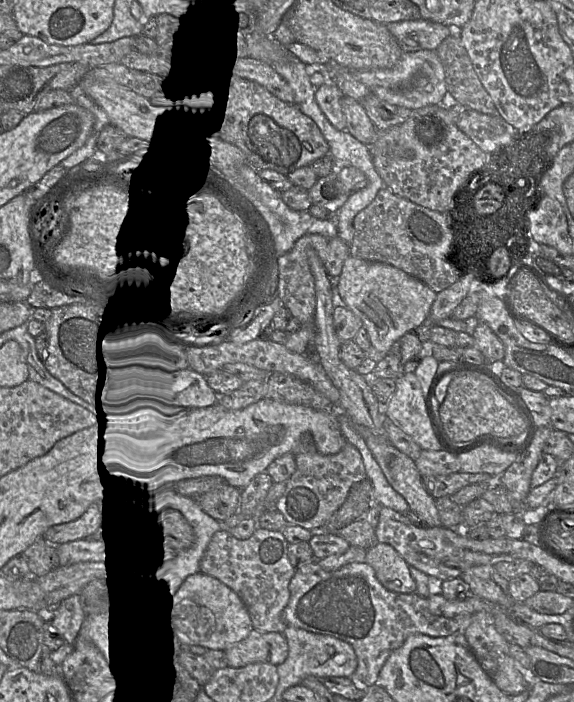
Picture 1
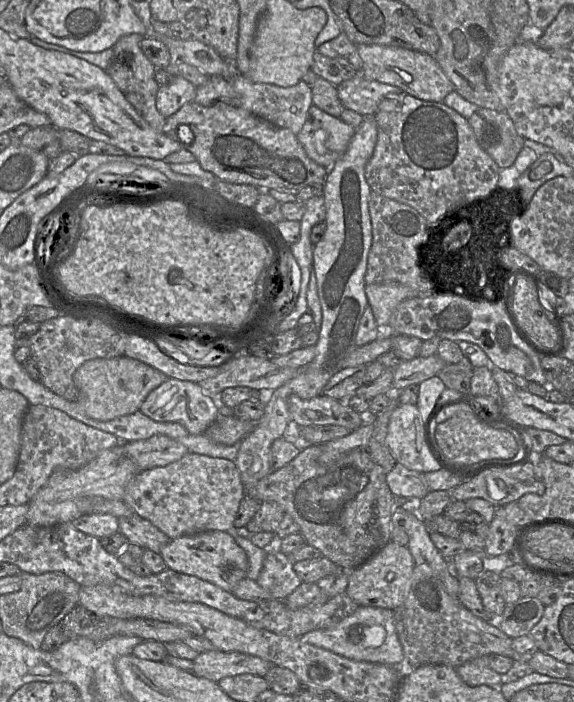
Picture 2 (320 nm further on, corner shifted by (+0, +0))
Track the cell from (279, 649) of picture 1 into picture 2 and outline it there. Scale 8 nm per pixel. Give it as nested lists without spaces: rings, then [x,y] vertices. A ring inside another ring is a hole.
[[[219,649],[201,653],[193,662],[193,673],[196,676],[216,683],[223,678],[241,674],[264,677],[272,667],[271,663],[260,657]]]

